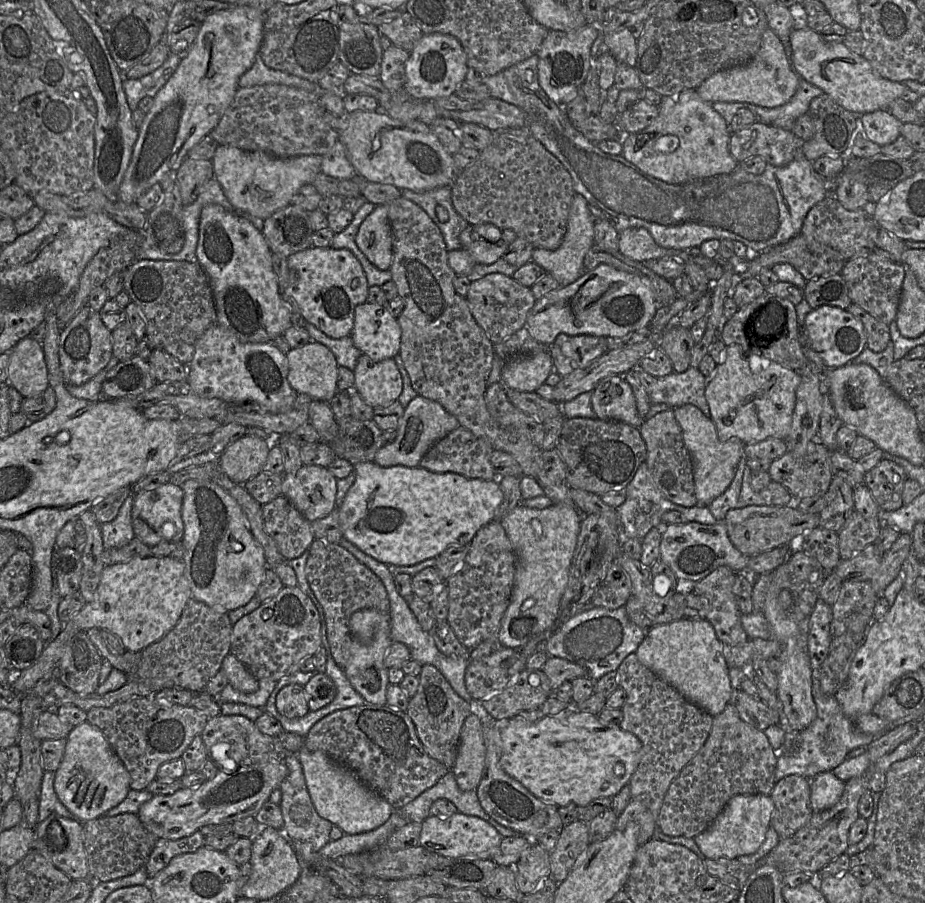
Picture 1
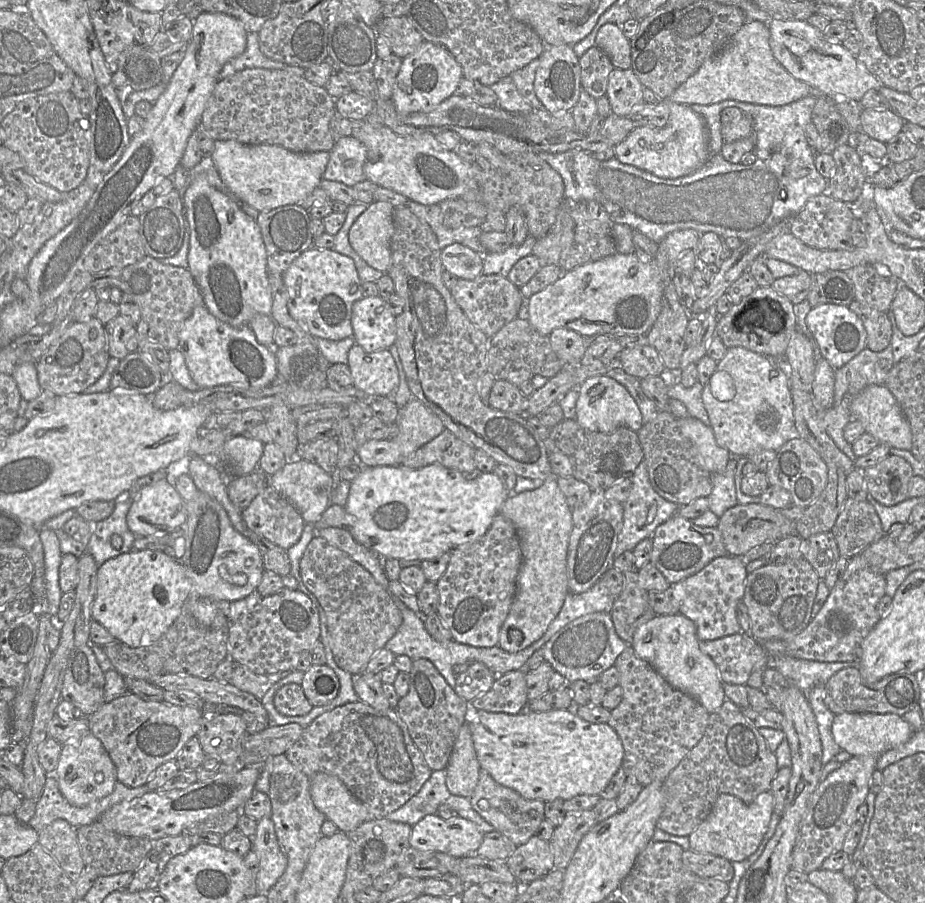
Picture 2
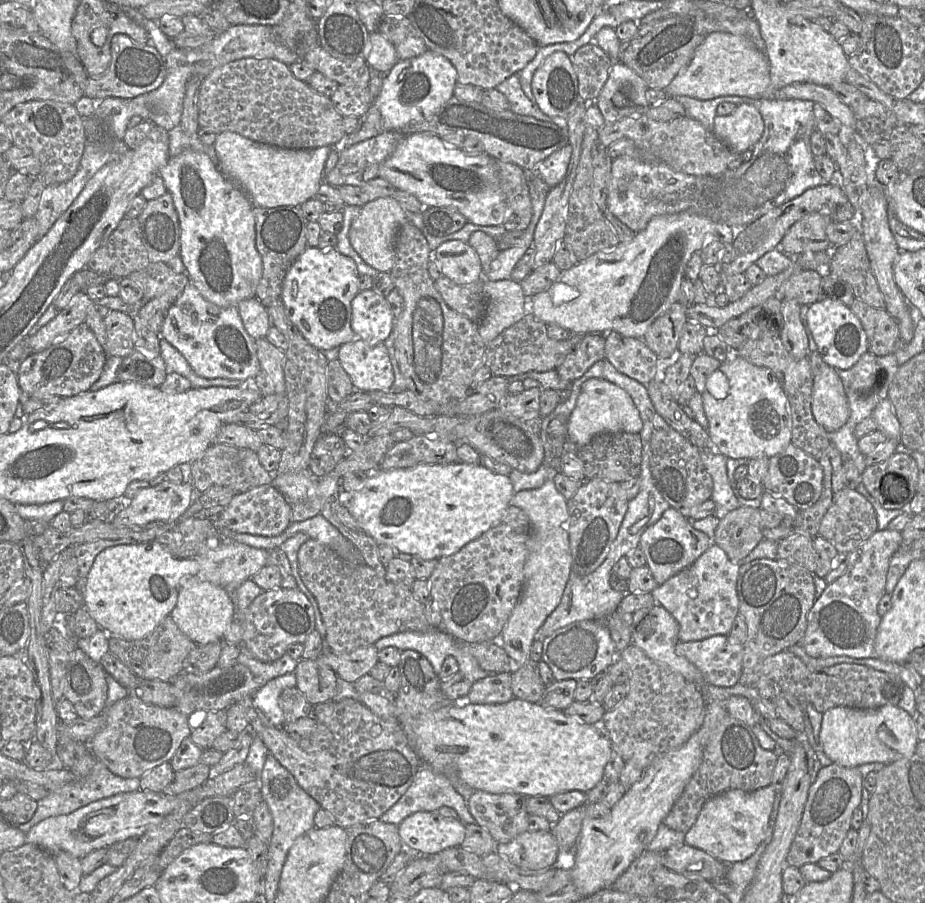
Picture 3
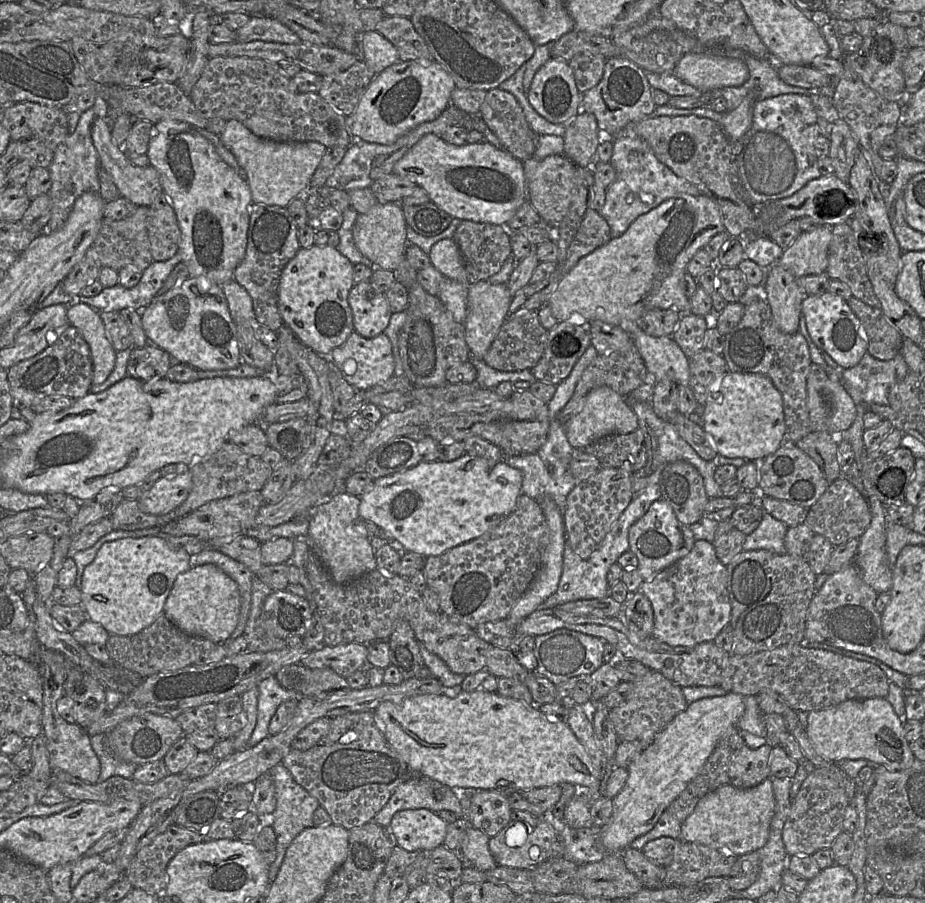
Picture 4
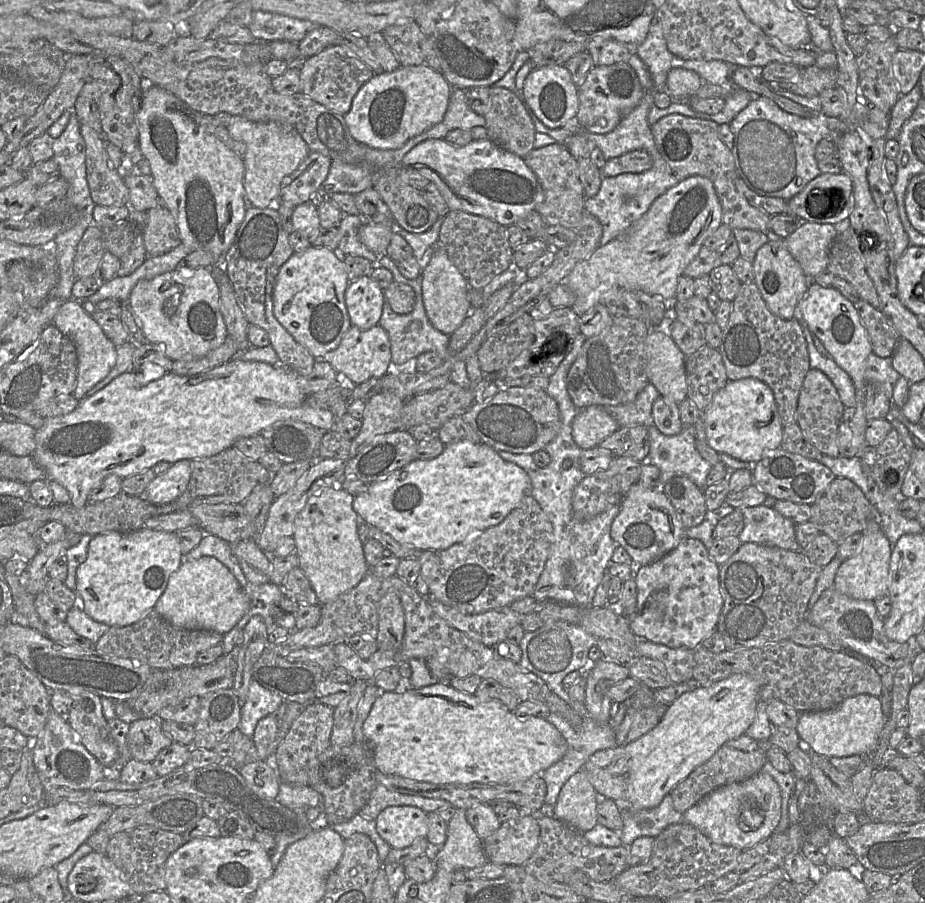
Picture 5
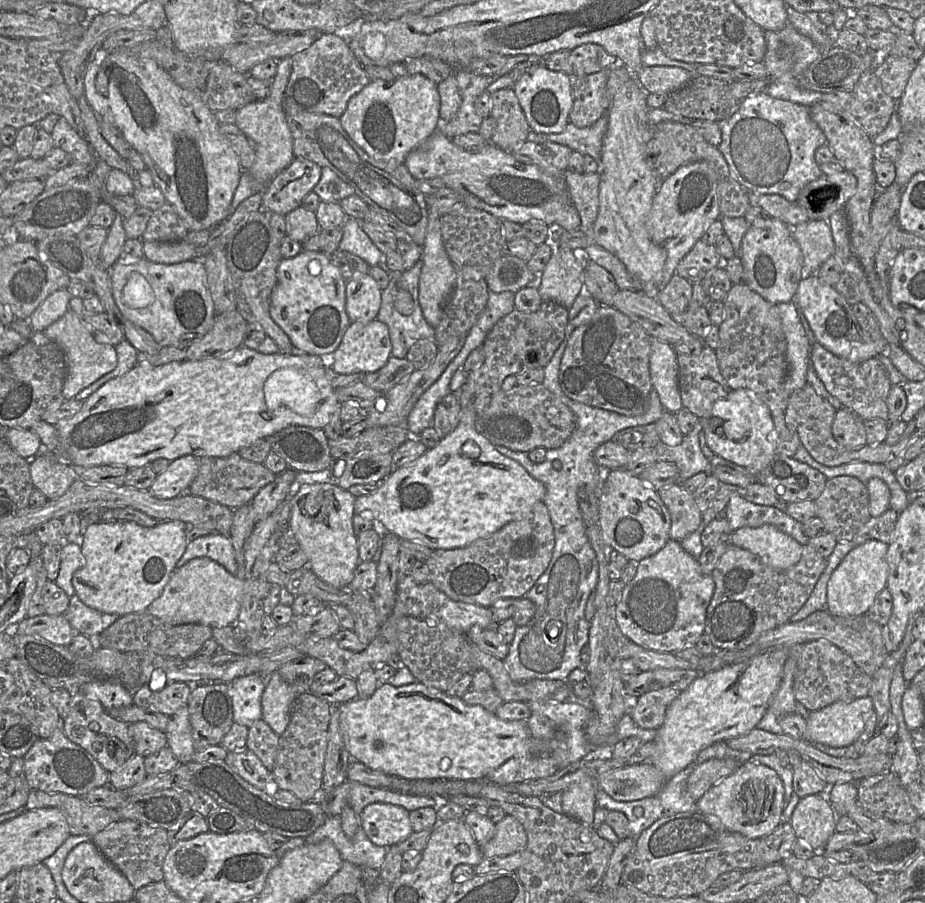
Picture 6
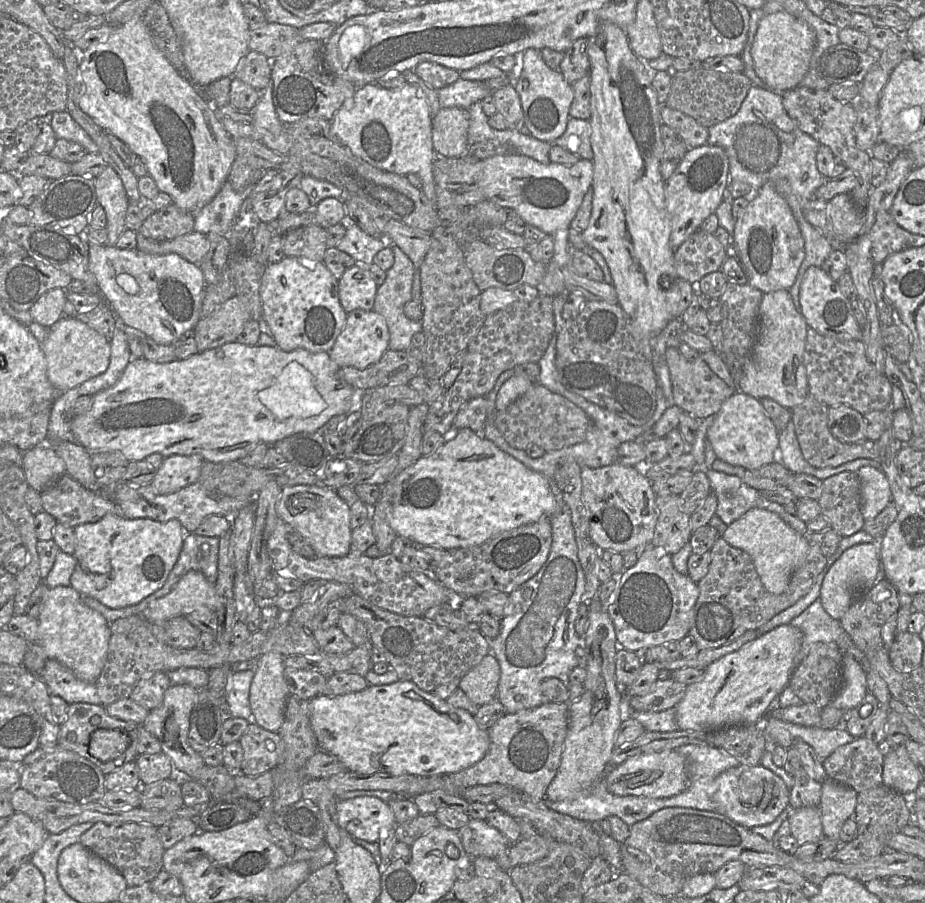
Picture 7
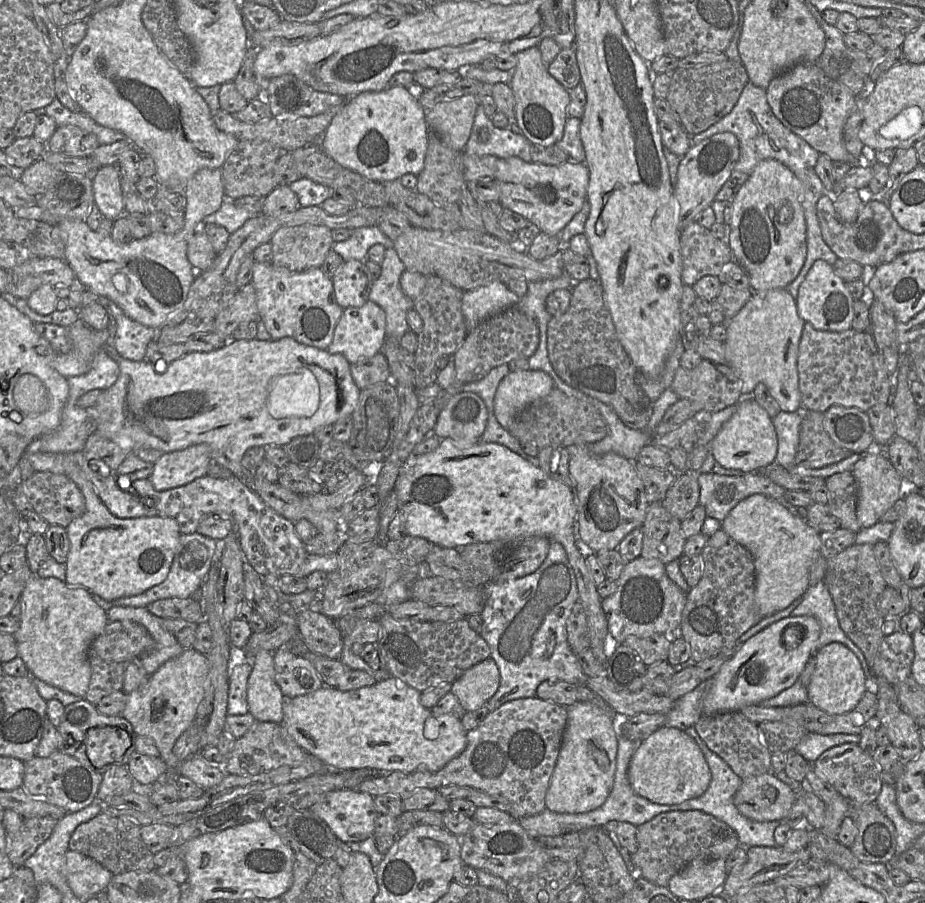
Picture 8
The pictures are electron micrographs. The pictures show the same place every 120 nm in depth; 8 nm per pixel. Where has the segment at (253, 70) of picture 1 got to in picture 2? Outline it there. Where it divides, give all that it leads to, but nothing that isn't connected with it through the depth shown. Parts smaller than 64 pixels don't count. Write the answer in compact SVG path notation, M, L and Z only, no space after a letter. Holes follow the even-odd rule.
M258 32L247 34L244 52L228 61L220 71L219 79L227 78L247 68L281 69L297 76L303 76L305 69L275 61L265 56L259 46Z

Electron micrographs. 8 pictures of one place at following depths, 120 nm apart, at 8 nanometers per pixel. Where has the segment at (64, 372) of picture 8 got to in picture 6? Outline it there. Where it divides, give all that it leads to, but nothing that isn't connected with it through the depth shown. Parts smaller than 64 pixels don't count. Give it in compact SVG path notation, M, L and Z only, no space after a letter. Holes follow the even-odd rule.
M70 309L60 319L48 326L43 333L54 341L65 355L67 373L62 388L65 400L73 399L81 390L110 373L117 366L115 346L106 335L85 323Z

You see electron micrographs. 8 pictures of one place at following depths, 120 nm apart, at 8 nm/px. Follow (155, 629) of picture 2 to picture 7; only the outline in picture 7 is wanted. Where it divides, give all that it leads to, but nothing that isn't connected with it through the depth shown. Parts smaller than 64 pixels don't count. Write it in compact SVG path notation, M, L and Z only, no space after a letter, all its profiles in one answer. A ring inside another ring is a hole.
M107 514L97 522L74 527L74 533L75 550L73 556L76 559L76 566L70 578L70 586L82 596L95 598L109 608L120 609L139 603L164 585L178 561L185 535L191 532L186 532L176 519L160 522Z

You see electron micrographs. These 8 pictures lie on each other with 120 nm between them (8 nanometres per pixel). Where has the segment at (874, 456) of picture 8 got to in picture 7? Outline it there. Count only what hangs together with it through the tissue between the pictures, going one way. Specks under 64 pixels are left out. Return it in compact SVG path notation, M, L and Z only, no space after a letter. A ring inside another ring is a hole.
M863 466L856 474L860 481L862 514L867 521L878 515L889 504L892 492L882 470Z

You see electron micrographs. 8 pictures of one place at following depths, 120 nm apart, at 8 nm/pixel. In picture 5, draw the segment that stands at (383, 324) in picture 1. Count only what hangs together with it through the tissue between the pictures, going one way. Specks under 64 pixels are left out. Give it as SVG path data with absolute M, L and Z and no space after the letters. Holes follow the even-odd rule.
M371 276L349 282L345 305L352 325L368 330L379 324L385 301L384 291Z

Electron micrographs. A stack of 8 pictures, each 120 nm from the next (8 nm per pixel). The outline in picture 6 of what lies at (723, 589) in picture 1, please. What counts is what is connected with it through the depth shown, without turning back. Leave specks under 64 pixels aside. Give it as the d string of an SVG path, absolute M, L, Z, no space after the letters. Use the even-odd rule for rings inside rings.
M669 539L668 542L665 544L665 546L662 549L660 549L656 554L639 561L635 577L623 588L621 596L615 607L614 617L617 621L617 624L621 632L635 644L656 652L665 652L673 654L673 652L675 651L695 647L700 637L704 634L706 611L713 597L714 590L715 583L711 574L710 575L704 574L701 571L698 560L695 559L688 552L686 552L682 548L680 542Z

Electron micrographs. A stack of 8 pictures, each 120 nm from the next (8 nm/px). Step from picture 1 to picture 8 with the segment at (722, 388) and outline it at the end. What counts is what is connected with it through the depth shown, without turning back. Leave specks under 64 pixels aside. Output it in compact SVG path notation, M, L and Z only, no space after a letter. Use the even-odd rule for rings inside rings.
M754 399L739 401L737 405L736 412L712 440L712 453L716 462L724 468L748 473L775 461L777 434L772 419Z

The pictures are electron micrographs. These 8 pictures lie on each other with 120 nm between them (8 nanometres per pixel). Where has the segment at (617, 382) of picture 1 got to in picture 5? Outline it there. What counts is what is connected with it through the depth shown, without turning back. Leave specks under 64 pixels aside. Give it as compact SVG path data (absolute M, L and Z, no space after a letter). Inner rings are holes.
M589 405L574 417L572 437L583 450L598 446L620 427L602 405Z

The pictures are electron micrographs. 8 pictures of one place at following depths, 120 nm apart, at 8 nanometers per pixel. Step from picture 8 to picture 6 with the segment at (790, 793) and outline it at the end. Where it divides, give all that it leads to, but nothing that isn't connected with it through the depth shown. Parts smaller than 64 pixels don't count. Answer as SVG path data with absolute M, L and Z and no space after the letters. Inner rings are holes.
M751 758L740 763L731 775L713 785L697 801L697 810L717 816L732 832L738 832L750 839L759 839L779 826L784 811L784 794L784 785L779 775L772 768Z

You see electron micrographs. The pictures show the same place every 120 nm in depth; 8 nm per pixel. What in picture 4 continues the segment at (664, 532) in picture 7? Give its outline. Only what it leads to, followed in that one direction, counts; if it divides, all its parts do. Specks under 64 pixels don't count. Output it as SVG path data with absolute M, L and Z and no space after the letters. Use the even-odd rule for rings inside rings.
M678 460L667 464L661 473L660 490L662 499L671 505L680 523L690 526L705 515L709 497L704 480L688 462Z

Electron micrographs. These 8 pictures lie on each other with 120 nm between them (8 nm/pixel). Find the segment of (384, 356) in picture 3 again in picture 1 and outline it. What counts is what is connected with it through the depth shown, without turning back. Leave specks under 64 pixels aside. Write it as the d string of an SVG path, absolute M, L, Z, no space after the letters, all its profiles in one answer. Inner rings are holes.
M362 353L353 372L354 390L372 408L388 406L402 393L402 376L393 358L376 362Z

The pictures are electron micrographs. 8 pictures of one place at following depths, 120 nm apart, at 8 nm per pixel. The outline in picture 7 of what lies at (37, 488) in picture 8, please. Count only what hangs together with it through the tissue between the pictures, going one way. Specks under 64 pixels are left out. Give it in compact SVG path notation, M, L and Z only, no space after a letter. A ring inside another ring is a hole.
M68 474L61 476L40 494L43 511L53 516L58 523L73 528L80 524L97 522L107 514L121 515L116 503L110 497L86 489Z

